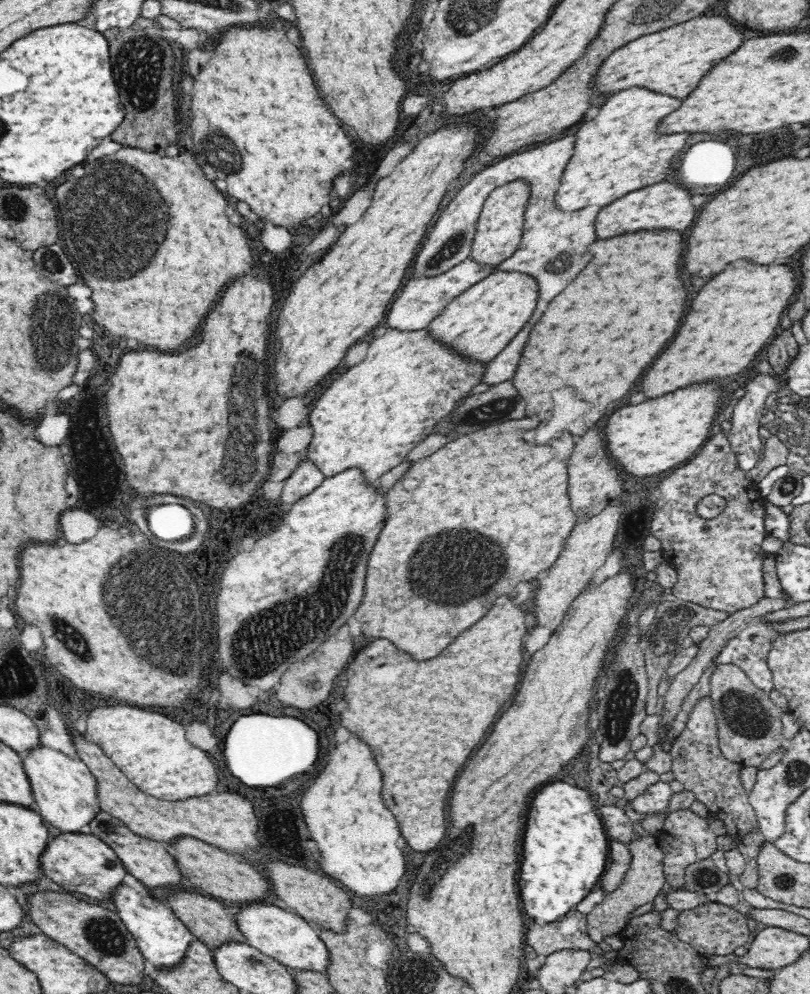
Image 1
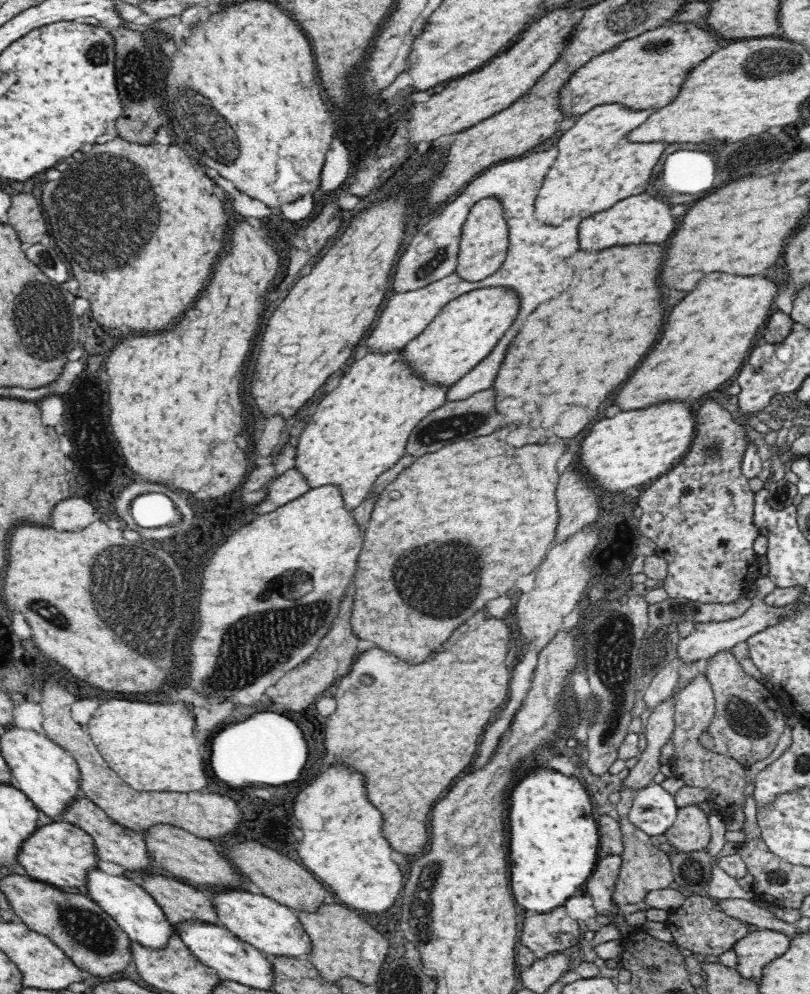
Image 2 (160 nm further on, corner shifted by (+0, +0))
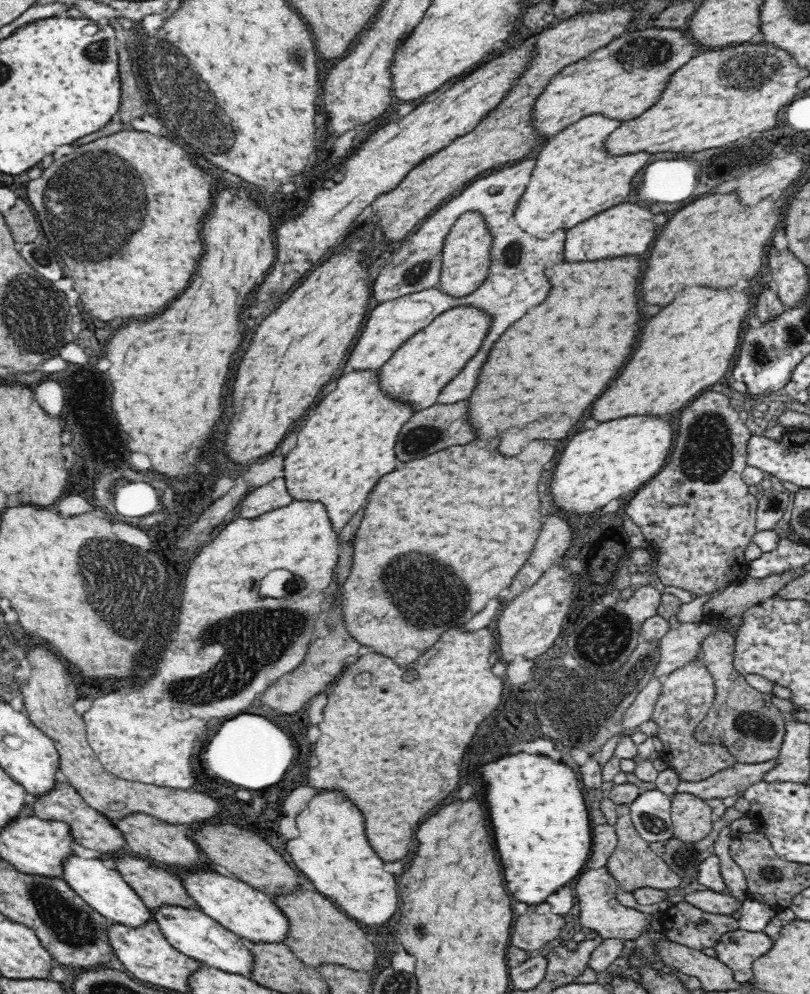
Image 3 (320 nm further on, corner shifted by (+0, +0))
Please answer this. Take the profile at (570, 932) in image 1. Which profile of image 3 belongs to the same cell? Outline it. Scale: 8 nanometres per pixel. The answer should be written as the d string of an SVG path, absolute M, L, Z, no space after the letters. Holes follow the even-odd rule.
M547 902L528 905L525 914L520 914L516 932L512 934L512 945L528 952L542 948L546 942L558 938L562 928L572 927L571 919L567 916L554 914Z

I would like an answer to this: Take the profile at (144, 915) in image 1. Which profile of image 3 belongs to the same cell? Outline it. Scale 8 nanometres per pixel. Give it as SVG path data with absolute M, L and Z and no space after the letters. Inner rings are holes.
M68 854L62 860L62 879L68 887L80 895L92 909L102 914L109 921L120 922L126 926L140 926L152 920L150 909L132 890L132 887L122 879L122 875L109 865L105 858L83 858L79 855Z

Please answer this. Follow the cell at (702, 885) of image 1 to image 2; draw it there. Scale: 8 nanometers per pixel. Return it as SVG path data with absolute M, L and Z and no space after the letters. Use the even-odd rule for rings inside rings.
M665 835L651 836L652 846L668 855L674 873L675 883L687 894L708 896L710 882L710 855L708 849L680 852L674 848Z

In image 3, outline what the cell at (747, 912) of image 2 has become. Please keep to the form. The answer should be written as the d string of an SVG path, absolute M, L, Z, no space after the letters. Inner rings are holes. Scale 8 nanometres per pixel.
M706 888L705 890L692 889L682 896L682 900L690 905L712 914L728 914L741 908L742 903L732 899L730 895L719 893Z

